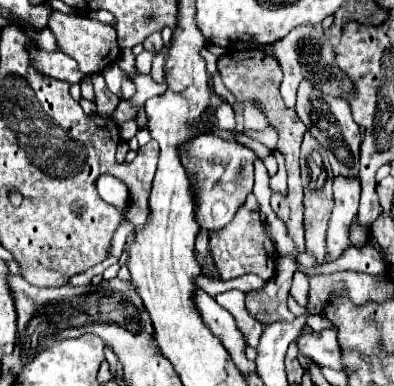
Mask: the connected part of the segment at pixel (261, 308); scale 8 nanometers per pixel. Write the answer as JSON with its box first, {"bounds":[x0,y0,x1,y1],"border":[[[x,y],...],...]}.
{"bounds":[245,255,295,323],"border":[[[287,255],[281,257],[281,281],[279,287],[273,287],[273,281],[269,281],[269,287],[263,291],[249,291],[245,297],[245,307],[249,315],[259,323],[273,323],[273,321],[293,321],[295,315],[287,309],[287,295],[291,287],[291,277],[295,273],[295,257]]]}

